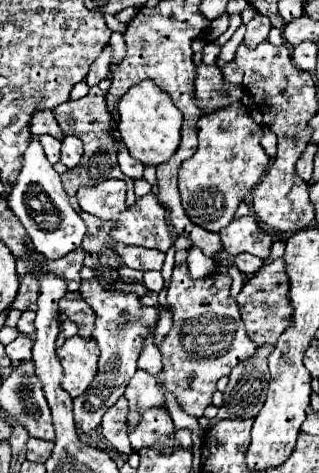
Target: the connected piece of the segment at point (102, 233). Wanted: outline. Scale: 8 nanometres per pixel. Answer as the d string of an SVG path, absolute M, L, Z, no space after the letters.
M78 211L78 213L84 219L84 223L88 225L86 237L82 241L82 247L86 251L84 265L96 269L98 267L98 257L100 257L106 241L110 239L110 229L114 229L114 221L102 221L100 217L94 217L94 215L84 213L84 211Z

